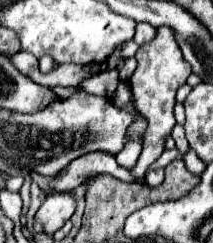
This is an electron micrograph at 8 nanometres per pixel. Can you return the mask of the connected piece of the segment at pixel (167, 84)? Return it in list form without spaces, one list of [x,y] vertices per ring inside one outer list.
[[[158,27],[158,35],[156,39],[152,39],[150,43],[142,45],[136,51],[136,61],[138,67],[130,77],[130,89],[132,89],[132,99],[134,99],[134,107],[138,109],[138,113],[142,113],[148,119],[148,129],[144,133],[144,149],[138,157],[136,167],[132,169],[132,175],[136,179],[144,179],[146,169],[162,155],[164,151],[164,141],[166,137],[170,137],[172,127],[176,125],[174,119],[174,105],[176,105],[176,91],[180,85],[186,83],[188,75],[192,73],[190,63],[182,57],[182,51],[176,43],[176,33],[170,27]]]

